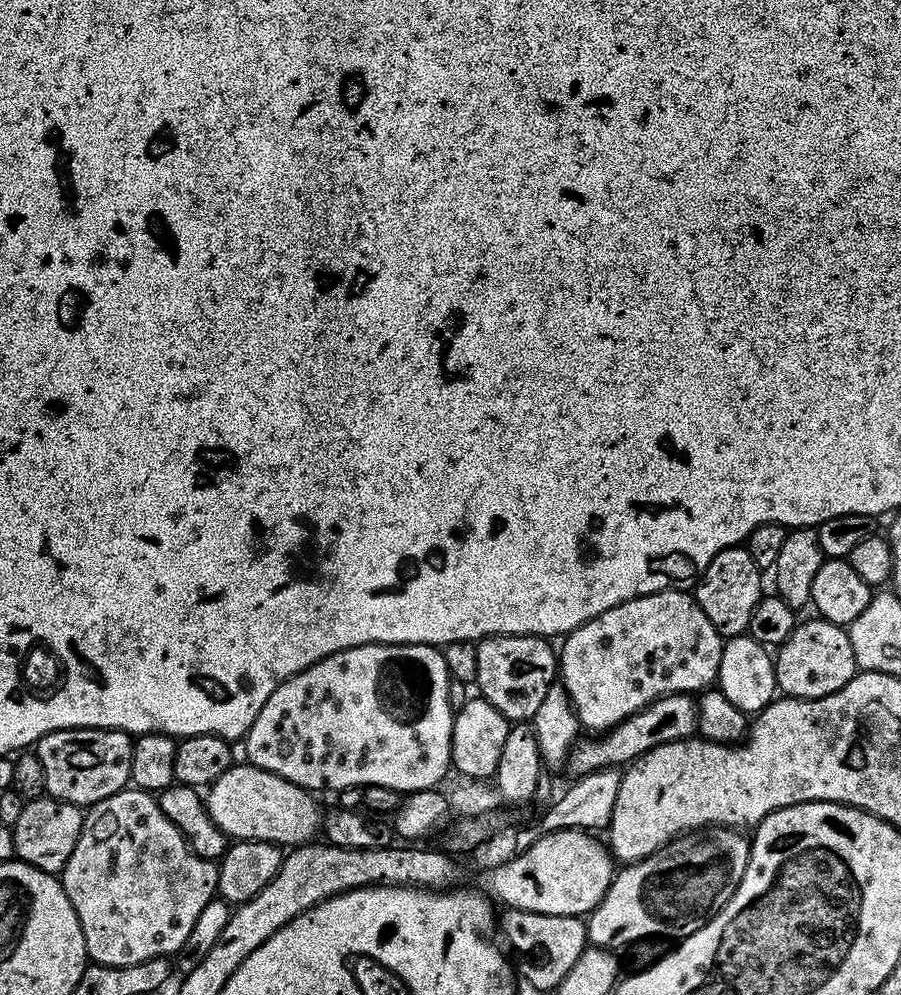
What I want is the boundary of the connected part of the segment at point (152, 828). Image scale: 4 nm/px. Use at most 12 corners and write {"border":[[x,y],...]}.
{"border":[[157,797],[91,805],[62,883],[88,959],[171,957],[217,895]]}

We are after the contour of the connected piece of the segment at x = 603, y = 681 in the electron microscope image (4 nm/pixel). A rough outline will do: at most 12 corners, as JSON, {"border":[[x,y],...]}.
{"border":[[691,591],[622,602],[567,633],[558,680],[603,734],[720,674]]}

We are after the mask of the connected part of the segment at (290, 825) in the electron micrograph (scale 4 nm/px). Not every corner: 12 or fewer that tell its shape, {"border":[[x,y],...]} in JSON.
{"border":[[247,762],[206,792],[233,841],[309,843],[307,788]]}

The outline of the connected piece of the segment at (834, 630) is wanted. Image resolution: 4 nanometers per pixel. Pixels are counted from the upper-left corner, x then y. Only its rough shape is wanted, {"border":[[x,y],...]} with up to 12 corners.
{"border":[[811,618],[775,653],[785,697],[834,694],[857,674],[847,631]]}

